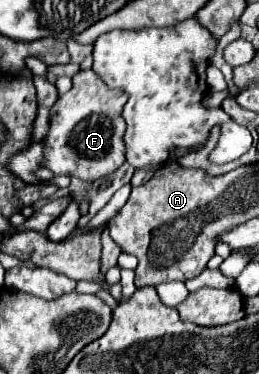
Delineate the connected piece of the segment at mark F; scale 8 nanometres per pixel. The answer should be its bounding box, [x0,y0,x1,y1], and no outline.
[44,70,126,182]

